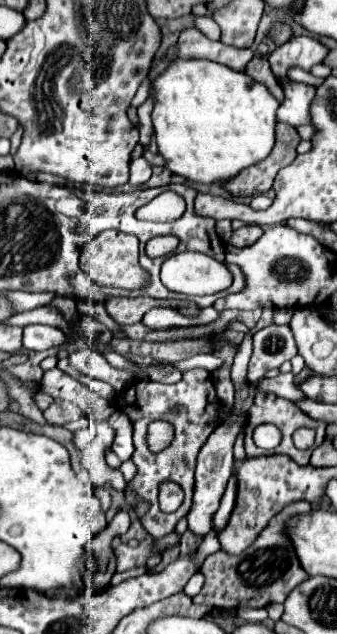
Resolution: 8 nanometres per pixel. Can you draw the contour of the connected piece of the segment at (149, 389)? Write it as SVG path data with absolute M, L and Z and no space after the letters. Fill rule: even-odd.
M200 367L184 371L182 379L174 385L164 385L164 383L154 383L154 381L134 381L128 389L116 395L116 407L128 415L132 429L134 429L134 453L130 459L136 465L136 475L132 481L126 483L124 499L126 499L128 509L134 509L136 501L142 501L142 499L150 503L150 509L140 517L140 523L148 535L156 539L164 537L174 531L176 523L182 517L188 515L190 505L192 505L192 493L194 493L196 455L206 443L206 437L216 429L218 405L220 401L218 401L214 383L210 379L210 373ZM156 419L172 423L176 435L168 449L152 455L146 445L146 431L148 431L148 425ZM162 481L174 481L184 491L184 503L180 505L180 509L174 513L166 513L166 515L158 507L158 485Z

